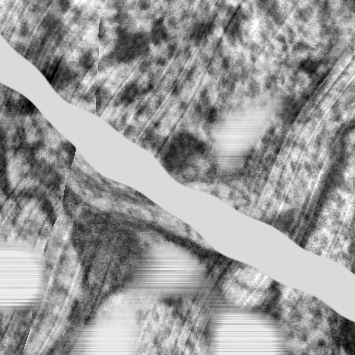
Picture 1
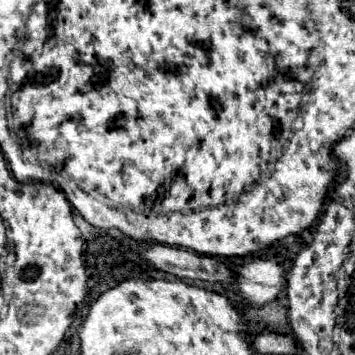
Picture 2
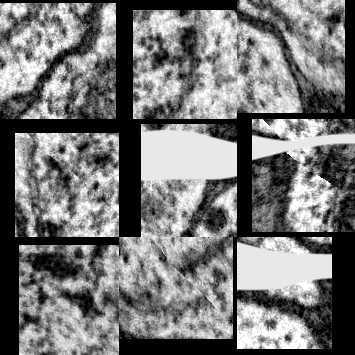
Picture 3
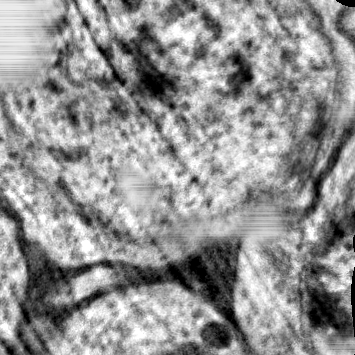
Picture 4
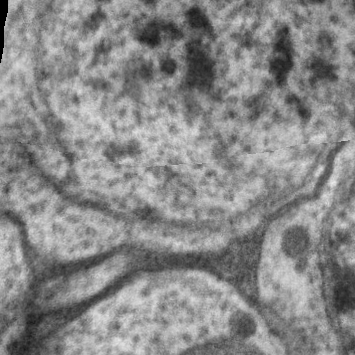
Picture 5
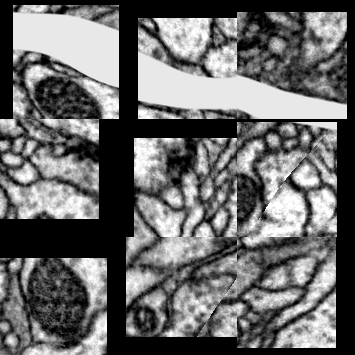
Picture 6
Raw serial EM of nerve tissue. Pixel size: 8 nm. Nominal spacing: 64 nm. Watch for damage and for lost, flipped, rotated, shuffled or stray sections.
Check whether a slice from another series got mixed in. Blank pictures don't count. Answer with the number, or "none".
6

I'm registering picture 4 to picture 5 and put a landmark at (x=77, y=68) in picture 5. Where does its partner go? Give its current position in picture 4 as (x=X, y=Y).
(x=40, y=68)

